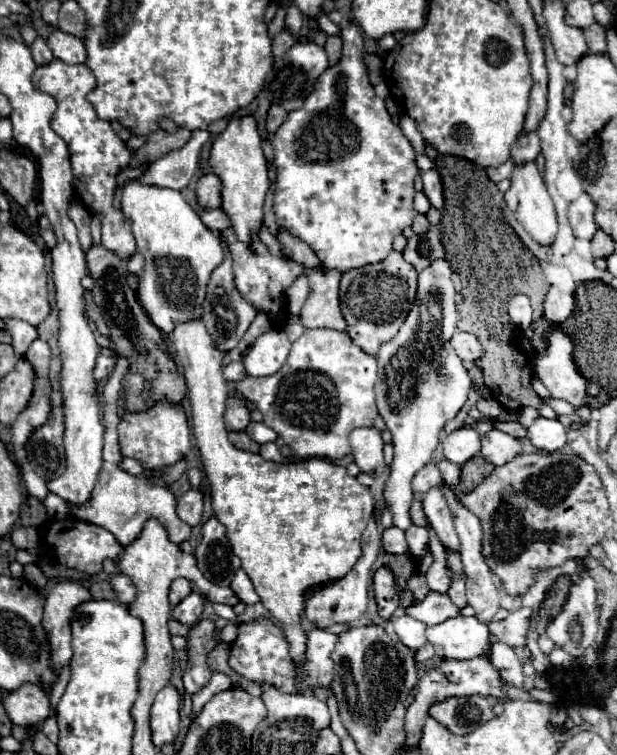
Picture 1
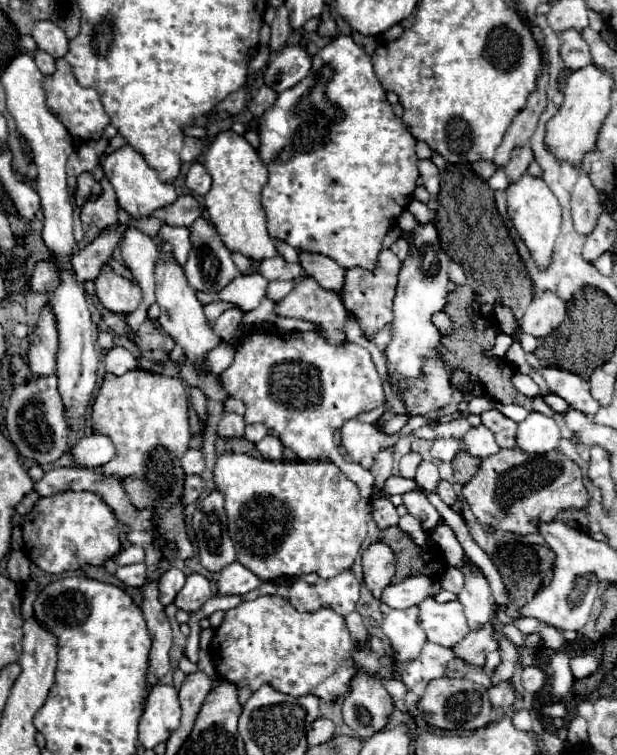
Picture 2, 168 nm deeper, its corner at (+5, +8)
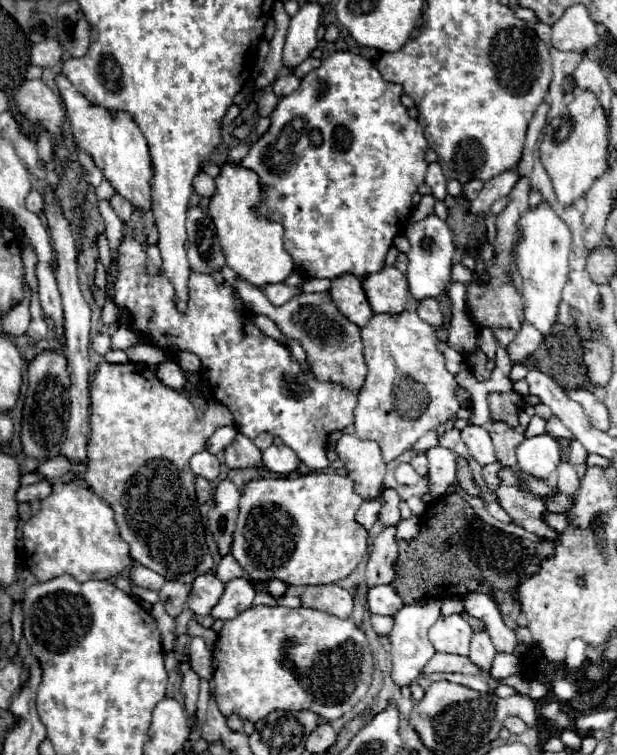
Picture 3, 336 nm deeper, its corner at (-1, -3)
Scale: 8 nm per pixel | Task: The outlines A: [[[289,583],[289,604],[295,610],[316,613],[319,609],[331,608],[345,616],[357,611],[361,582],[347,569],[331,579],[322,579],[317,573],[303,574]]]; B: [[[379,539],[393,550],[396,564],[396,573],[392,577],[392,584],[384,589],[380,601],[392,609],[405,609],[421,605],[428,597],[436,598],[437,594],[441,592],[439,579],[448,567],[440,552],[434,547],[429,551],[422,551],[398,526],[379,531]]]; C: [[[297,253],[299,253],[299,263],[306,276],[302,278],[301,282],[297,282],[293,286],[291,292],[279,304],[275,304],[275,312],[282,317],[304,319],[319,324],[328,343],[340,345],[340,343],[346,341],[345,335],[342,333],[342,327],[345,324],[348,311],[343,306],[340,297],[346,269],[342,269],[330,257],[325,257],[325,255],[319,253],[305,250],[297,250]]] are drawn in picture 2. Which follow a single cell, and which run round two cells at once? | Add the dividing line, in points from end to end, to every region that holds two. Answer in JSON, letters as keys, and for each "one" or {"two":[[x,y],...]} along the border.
{"A":"one","B":{"two":[[438,579],[427,574],[417,573],[392,584]]},"C":{"two":[[306,275],[312,276],[323,287],[335,290],[339,294]]}}

